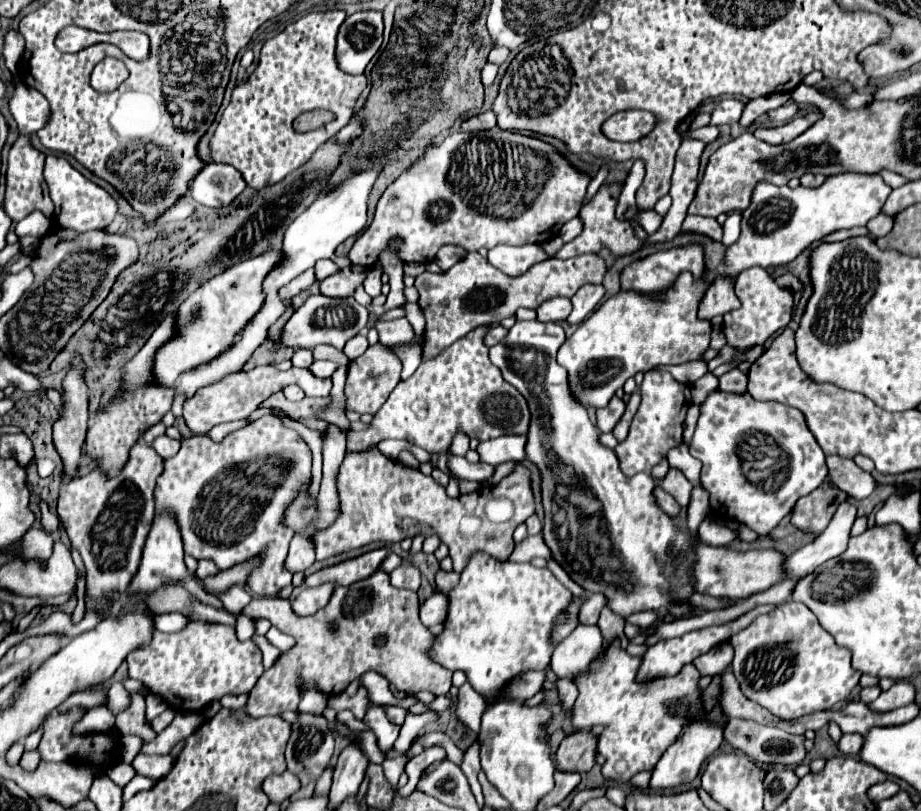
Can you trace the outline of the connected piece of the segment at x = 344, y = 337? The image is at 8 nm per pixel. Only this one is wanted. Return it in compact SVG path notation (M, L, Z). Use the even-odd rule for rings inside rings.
M323 294L309 296L303 302L303 306L295 310L291 320L283 326L279 344L285 348L293 348L293 350L315 348L319 344L331 344L331 346L337 346L339 350L343 350L345 343L359 333L359 330L366 327L370 316L368 309L359 305L353 297L346 299L346 302L357 315L353 324L347 328L316 327L313 326L315 310L329 308L333 304L333 298L327 298Z

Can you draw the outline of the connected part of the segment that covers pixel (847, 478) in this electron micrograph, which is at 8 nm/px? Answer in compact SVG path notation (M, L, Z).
M827 456L825 458L829 478L835 482L835 486L841 492L847 492L847 496L861 500L867 498L877 482L871 478L869 472L863 472L853 460L843 460L841 456Z

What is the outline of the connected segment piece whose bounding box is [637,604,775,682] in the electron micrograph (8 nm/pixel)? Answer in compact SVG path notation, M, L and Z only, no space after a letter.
M772 604L760 605L757 606L755 610L751 610L751 612L743 614L741 618L733 620L733 622L727 622L727 624L721 624L721 626L709 626L709 628L693 630L693 632L683 634L681 638L659 640L657 644L649 646L649 648L647 648L647 652L643 654L643 660L641 660L641 666L639 666L639 672L637 672L637 680L639 680L639 682L647 682L647 680L655 680L655 678L659 678L659 676L675 676L677 672L681 672L681 668L683 668L685 664L691 664L697 656L701 656L701 654L709 652L715 644L729 640L729 636L731 636L731 634L735 634L735 632L743 630L743 628L745 628L751 620L755 620L755 618L757 618L757 616L761 616L761 614L771 612L774 608L775 605Z

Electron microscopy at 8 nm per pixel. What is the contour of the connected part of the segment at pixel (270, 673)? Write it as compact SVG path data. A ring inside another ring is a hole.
M381 570L351 586L335 586L329 604L317 614L305 618L297 616L291 610L289 600L255 596L245 606L245 614L250 618L267 618L283 634L293 636L296 644L293 650L281 654L273 668L263 672L263 676L249 694L245 712L253 718L259 718L269 714L281 714L287 710L297 710L299 676L315 680L327 694L339 694L355 678L369 670L385 676L389 684L397 690L427 690L435 696L445 696L451 688L453 672L441 668L439 664L427 658L425 650L431 648L435 636L421 624L417 610L417 594L411 590L391 586L389 576ZM331 622L337 622L337 632L329 630ZM379 634L389 634L389 642L377 646L375 640Z

